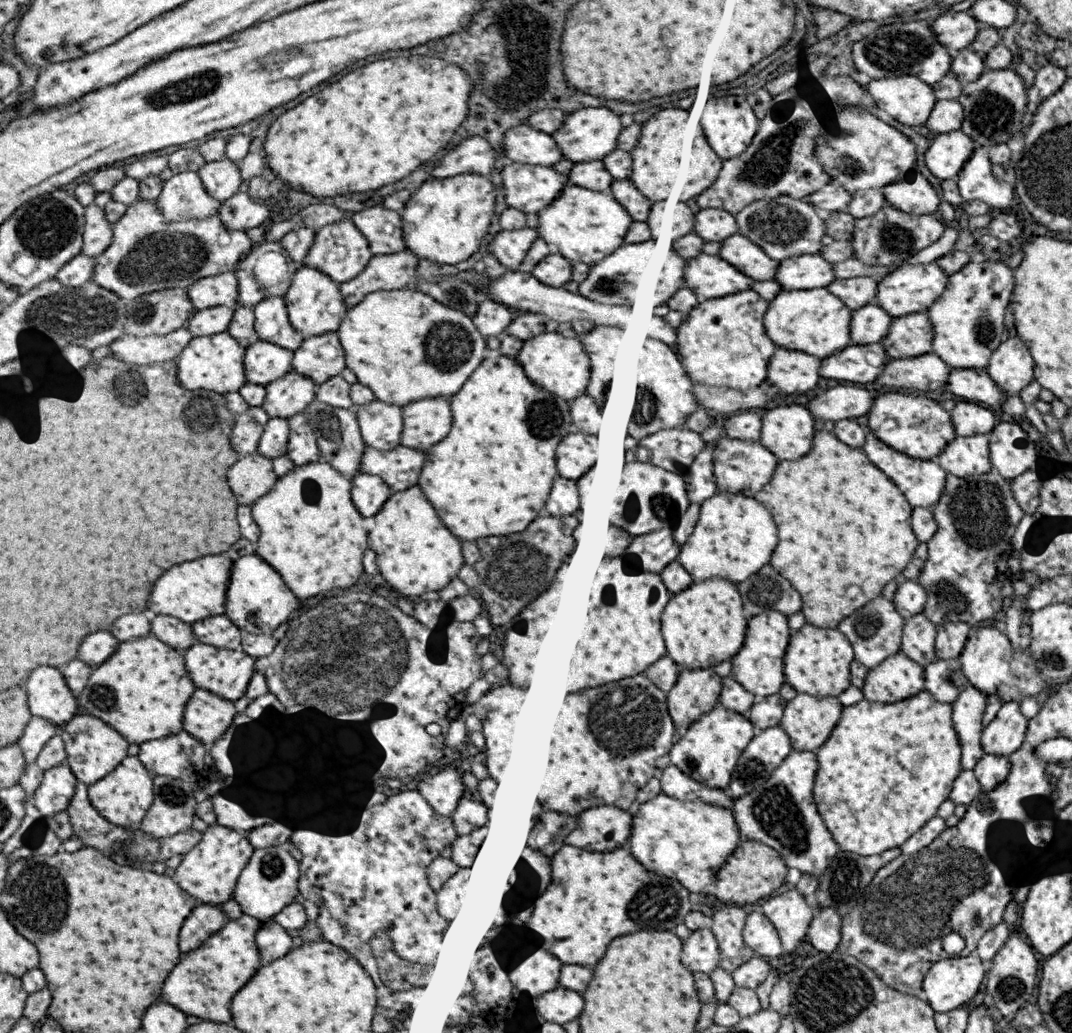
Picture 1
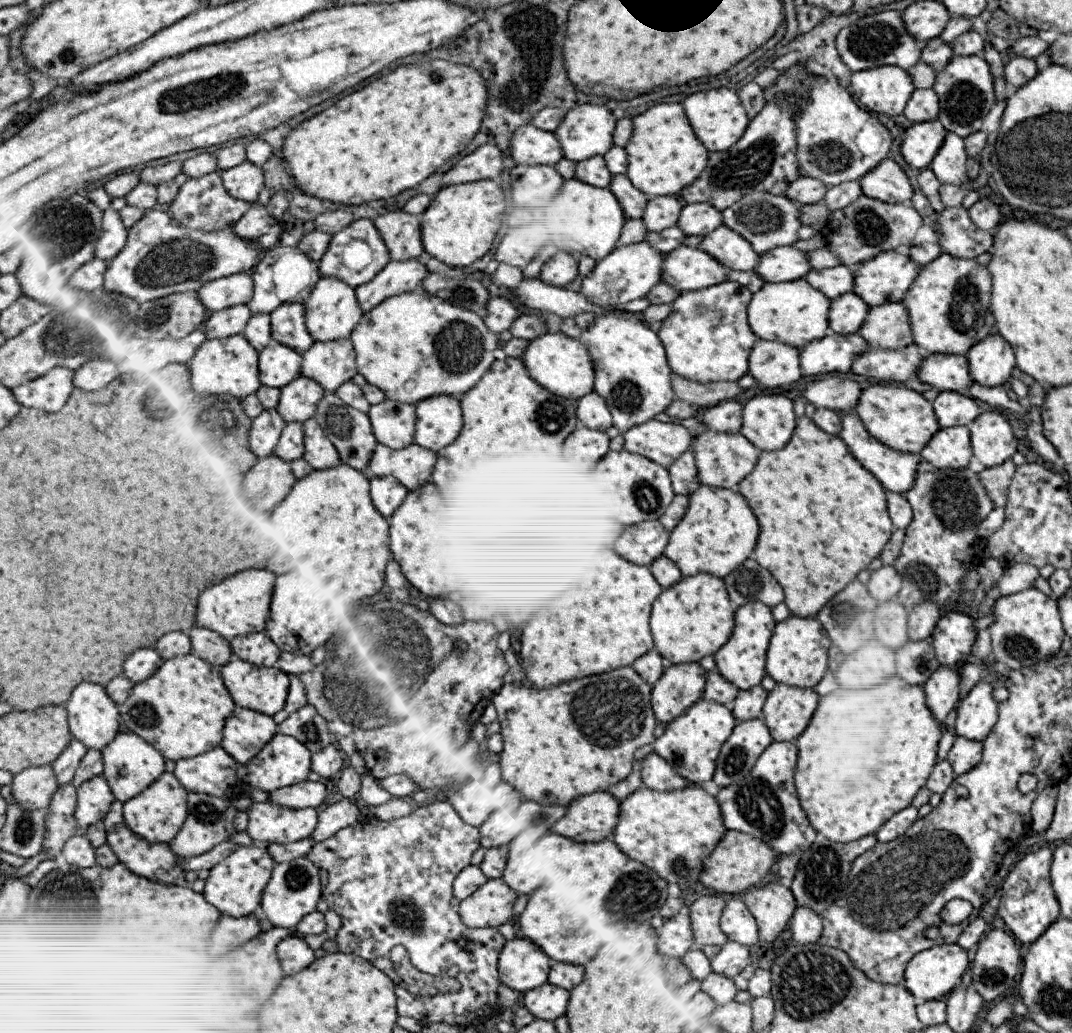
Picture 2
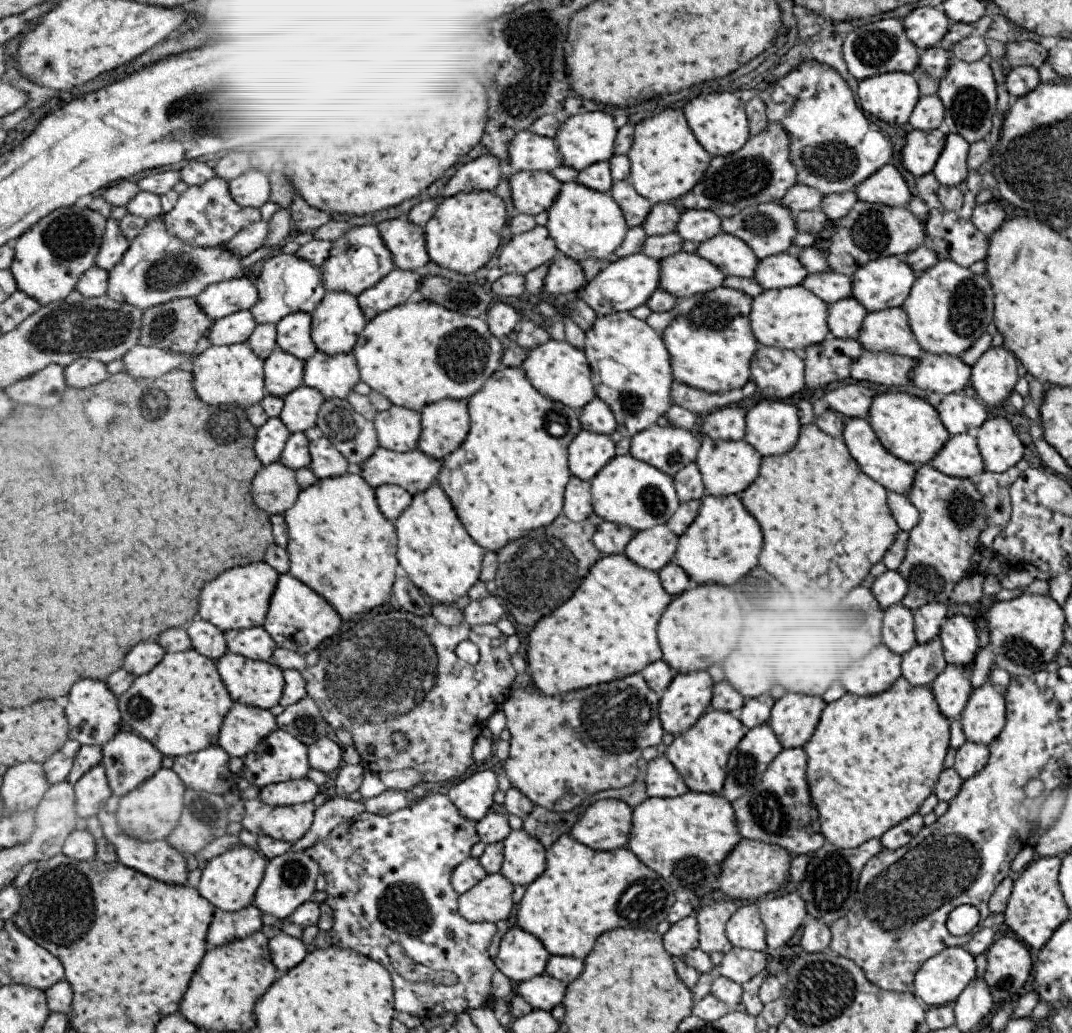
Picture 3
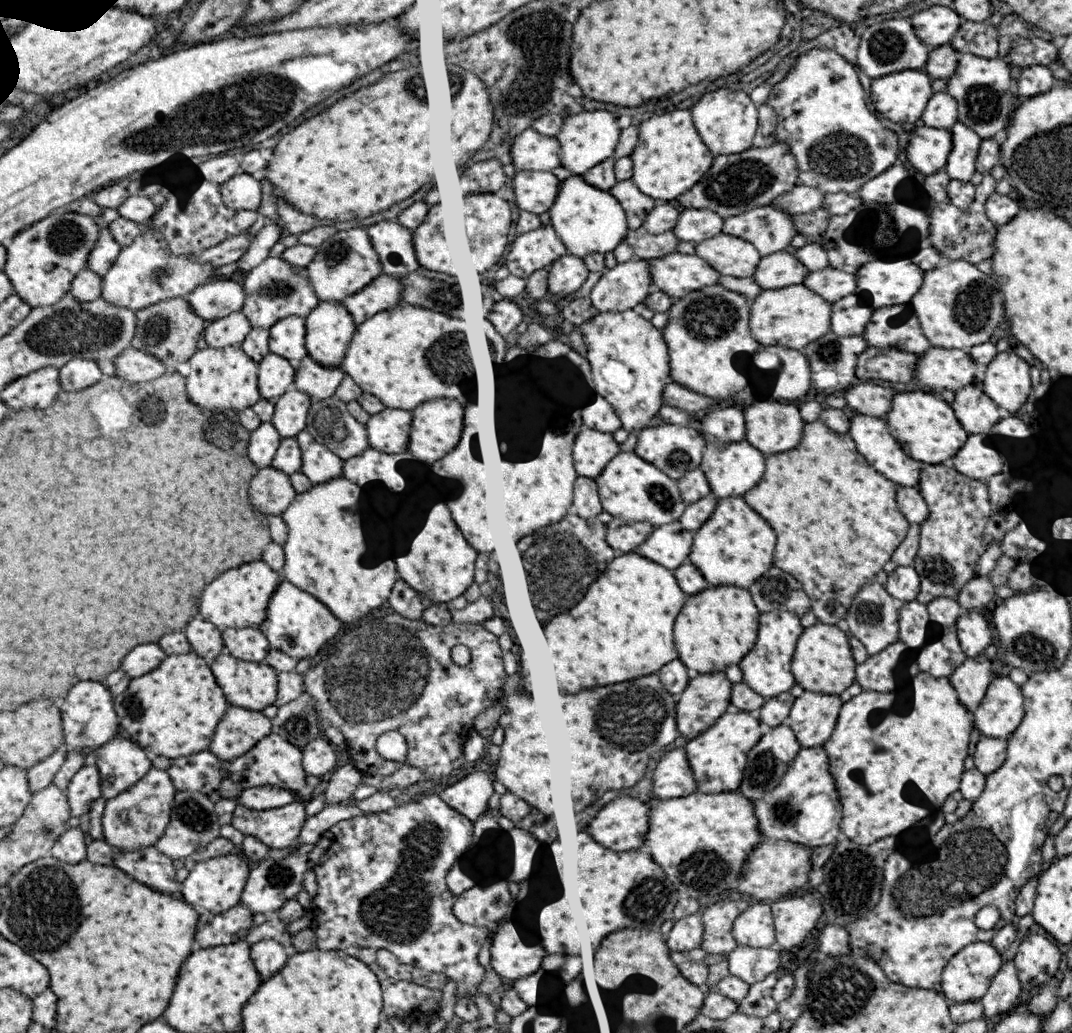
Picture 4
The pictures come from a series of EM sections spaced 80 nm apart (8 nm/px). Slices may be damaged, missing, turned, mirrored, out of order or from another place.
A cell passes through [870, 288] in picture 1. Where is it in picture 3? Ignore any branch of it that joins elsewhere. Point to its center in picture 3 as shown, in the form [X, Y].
[830, 286]

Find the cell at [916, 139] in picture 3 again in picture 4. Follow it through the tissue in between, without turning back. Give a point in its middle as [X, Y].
[928, 149]

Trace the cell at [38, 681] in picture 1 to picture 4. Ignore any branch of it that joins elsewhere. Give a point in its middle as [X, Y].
[90, 716]

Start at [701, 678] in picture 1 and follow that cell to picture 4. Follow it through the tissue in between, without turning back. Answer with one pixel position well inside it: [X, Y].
[705, 698]

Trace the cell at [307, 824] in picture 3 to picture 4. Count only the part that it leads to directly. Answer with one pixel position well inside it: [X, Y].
[279, 828]

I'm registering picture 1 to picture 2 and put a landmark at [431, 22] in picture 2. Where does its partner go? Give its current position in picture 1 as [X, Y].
[404, 18]

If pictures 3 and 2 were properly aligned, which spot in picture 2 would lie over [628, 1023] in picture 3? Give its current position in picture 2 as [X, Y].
[633, 1029]

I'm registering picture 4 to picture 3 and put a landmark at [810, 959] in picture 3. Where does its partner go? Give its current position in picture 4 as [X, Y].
[823, 957]

